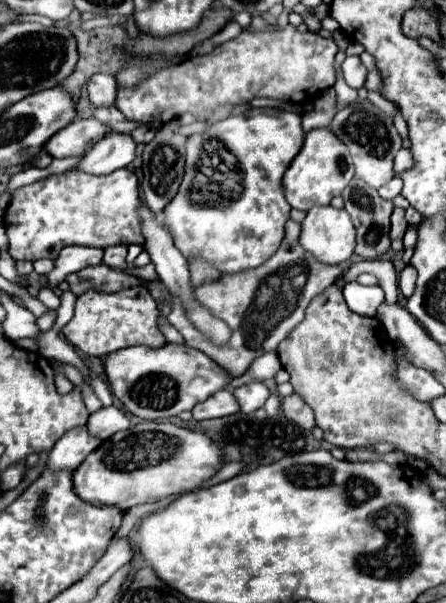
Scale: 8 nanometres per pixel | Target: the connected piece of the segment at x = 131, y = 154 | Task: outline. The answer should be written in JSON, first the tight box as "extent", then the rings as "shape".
{"extent":[77,133,137,175],"shape":[[[111,133],[87,153],[77,169],[89,175],[105,175],[115,169],[123,169],[135,159],[135,147],[137,143],[131,135]]]}

